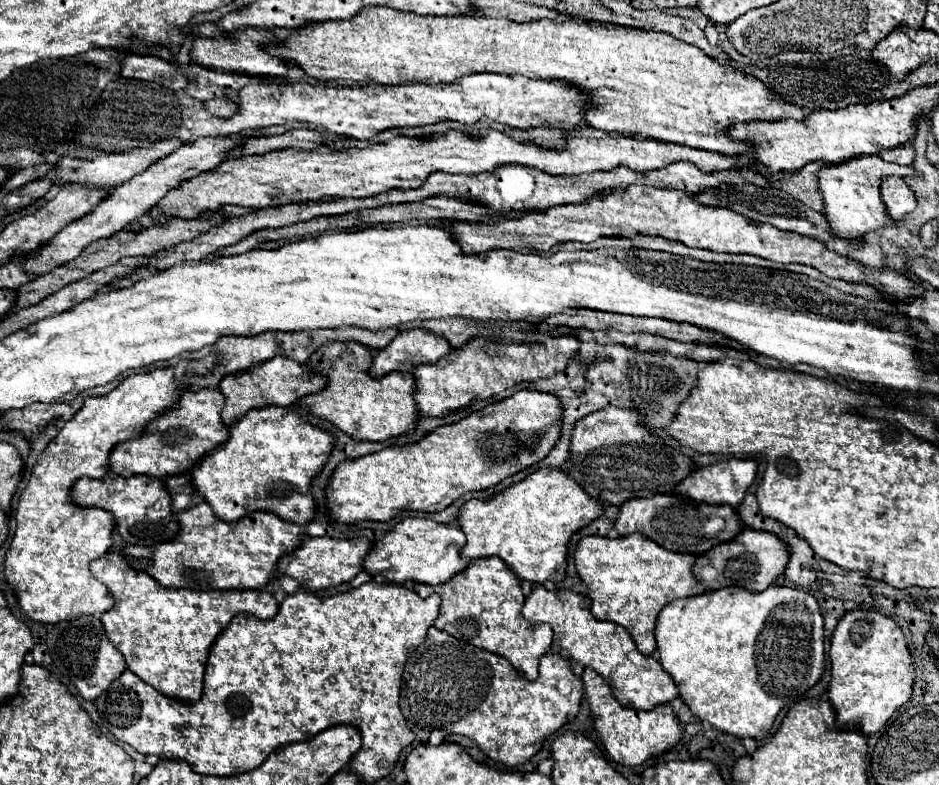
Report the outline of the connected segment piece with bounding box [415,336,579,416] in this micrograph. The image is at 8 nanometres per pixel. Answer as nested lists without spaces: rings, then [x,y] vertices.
[[[549,336],[539,340],[533,360],[527,360],[525,346],[505,346],[503,342],[489,338],[473,338],[463,348],[451,350],[435,364],[421,364],[415,368],[417,392],[415,402],[421,416],[443,416],[451,410],[461,410],[473,400],[491,398],[519,382],[535,382],[539,378],[551,378],[565,370],[567,362],[579,350],[575,336]]]

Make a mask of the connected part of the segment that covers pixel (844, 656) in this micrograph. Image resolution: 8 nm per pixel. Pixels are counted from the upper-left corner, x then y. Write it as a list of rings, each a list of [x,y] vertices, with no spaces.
[[[855,608],[837,624],[831,638],[829,698],[841,726],[859,726],[865,736],[875,734],[893,712],[909,702],[915,684],[915,666],[897,622],[879,612]]]

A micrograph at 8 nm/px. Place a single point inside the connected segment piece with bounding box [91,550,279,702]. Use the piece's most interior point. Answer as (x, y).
(165, 635)

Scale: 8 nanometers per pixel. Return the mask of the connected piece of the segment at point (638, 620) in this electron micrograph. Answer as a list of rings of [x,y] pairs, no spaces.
[[[643,534],[619,538],[587,536],[577,544],[575,566],[581,580],[589,586],[593,600],[591,612],[597,620],[621,624],[635,640],[641,654],[655,652],[655,620],[663,606],[677,598],[703,594],[705,588],[693,576],[693,554],[669,552]]]

